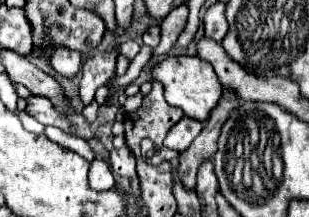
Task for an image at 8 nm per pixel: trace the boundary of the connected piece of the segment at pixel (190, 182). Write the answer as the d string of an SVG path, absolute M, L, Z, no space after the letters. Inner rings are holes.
M227 90L223 94L223 98L219 100L219 104L211 110L207 122L203 124L201 134L195 138L195 142L179 156L179 168L177 174L181 178L181 182L185 184L185 188L195 188L195 176L199 166L205 160L211 160L213 154L217 152L217 138L221 132L221 126L225 124L227 116L239 106L239 100L235 96L233 90Z

